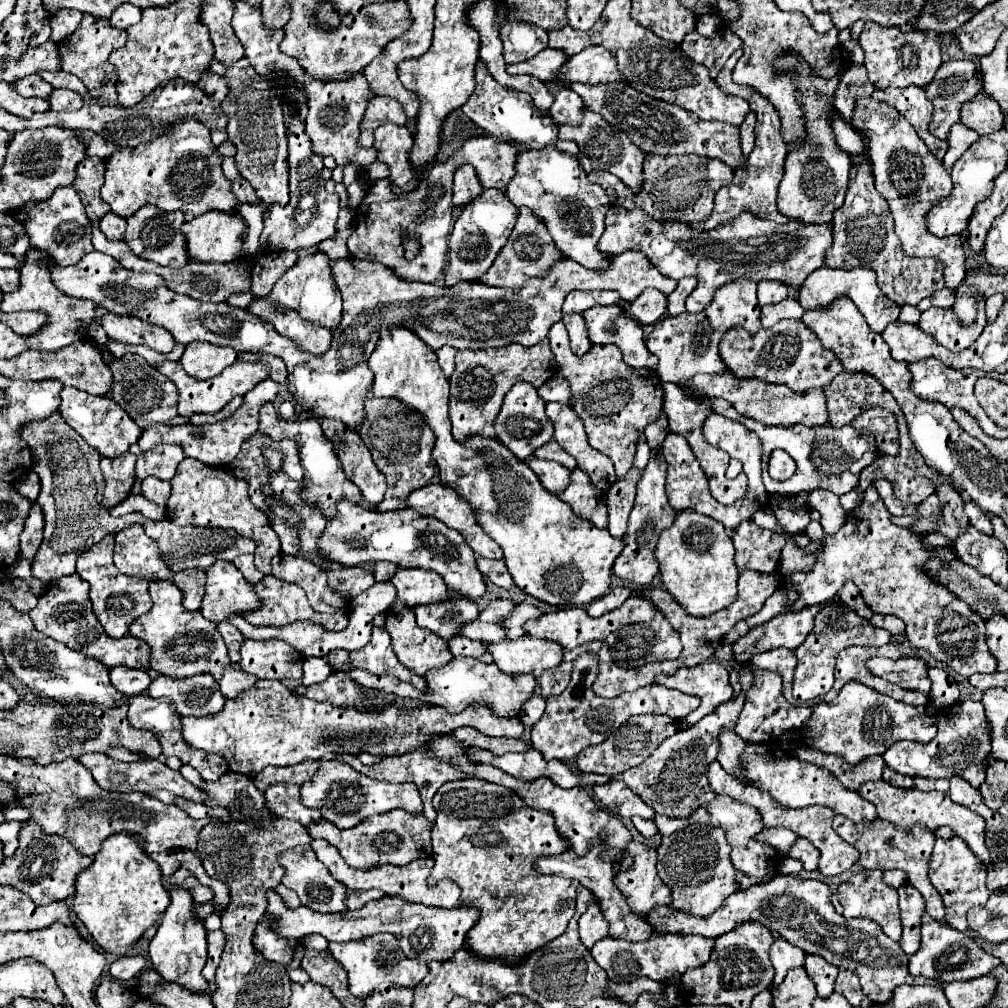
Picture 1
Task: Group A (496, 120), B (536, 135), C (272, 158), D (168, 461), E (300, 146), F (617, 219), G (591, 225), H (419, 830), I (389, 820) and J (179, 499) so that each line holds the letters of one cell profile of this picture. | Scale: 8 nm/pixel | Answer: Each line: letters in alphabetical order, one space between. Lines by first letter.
A B
C
D
E
F
G
H I
J

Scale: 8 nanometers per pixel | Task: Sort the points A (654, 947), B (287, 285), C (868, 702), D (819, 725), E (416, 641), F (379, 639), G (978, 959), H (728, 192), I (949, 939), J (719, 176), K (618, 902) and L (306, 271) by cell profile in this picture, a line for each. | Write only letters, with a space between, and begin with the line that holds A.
A
B L
C D
E
F
G I
H
J
K

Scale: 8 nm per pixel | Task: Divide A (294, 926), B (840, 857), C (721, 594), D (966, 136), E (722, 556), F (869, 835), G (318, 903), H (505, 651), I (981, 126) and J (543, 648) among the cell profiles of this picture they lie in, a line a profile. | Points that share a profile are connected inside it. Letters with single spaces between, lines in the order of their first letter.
A
B
C E
D
F
G
H J
I

